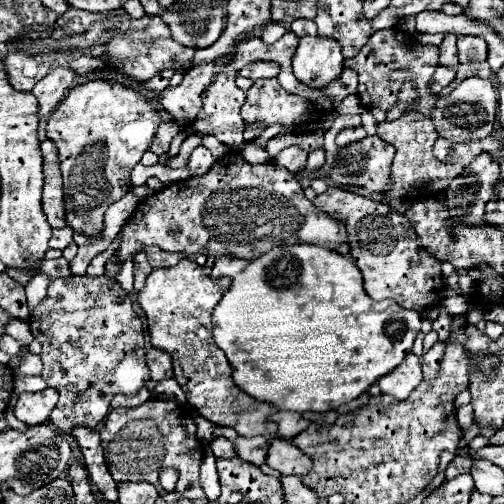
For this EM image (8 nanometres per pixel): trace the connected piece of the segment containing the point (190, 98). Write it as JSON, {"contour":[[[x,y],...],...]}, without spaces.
{"contour":[[[212,62],[200,64],[192,70],[188,70],[184,74],[184,80],[178,86],[168,86],[160,94],[160,98],[158,98],[160,108],[166,110],[176,124],[188,126],[190,122],[194,122],[196,114],[202,108],[200,96],[202,96],[204,88],[212,82],[214,72],[216,72],[216,66]]]}

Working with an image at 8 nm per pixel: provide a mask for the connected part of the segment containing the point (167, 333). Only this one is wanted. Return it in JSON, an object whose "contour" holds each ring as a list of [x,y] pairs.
{"contour":[[[188,258],[176,266],[154,268],[146,278],[146,286],[138,292],[138,304],[148,320],[150,344],[164,348],[172,356],[176,382],[184,388],[188,402],[198,414],[212,424],[234,428],[244,438],[260,436],[266,434],[268,416],[274,412],[274,406],[254,400],[234,384],[230,362],[210,334],[210,316],[220,298],[222,290],[216,280],[210,278],[210,268],[198,266]]]}

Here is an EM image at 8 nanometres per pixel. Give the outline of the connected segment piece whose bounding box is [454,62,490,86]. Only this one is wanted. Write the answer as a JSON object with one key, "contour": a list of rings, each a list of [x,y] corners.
{"contour":[[[480,62],[480,64],[464,64],[458,68],[458,74],[456,74],[456,86],[464,80],[464,78],[470,78],[470,76],[482,76],[482,78],[488,78],[490,74],[490,68],[486,62]]]}

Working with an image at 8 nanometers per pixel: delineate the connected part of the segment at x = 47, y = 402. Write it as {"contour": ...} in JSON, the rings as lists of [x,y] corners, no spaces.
{"contour":[[[46,388],[44,392],[36,394],[20,394],[18,404],[14,406],[14,416],[22,420],[26,426],[38,426],[48,422],[50,412],[58,402],[58,392],[54,388]]]}

